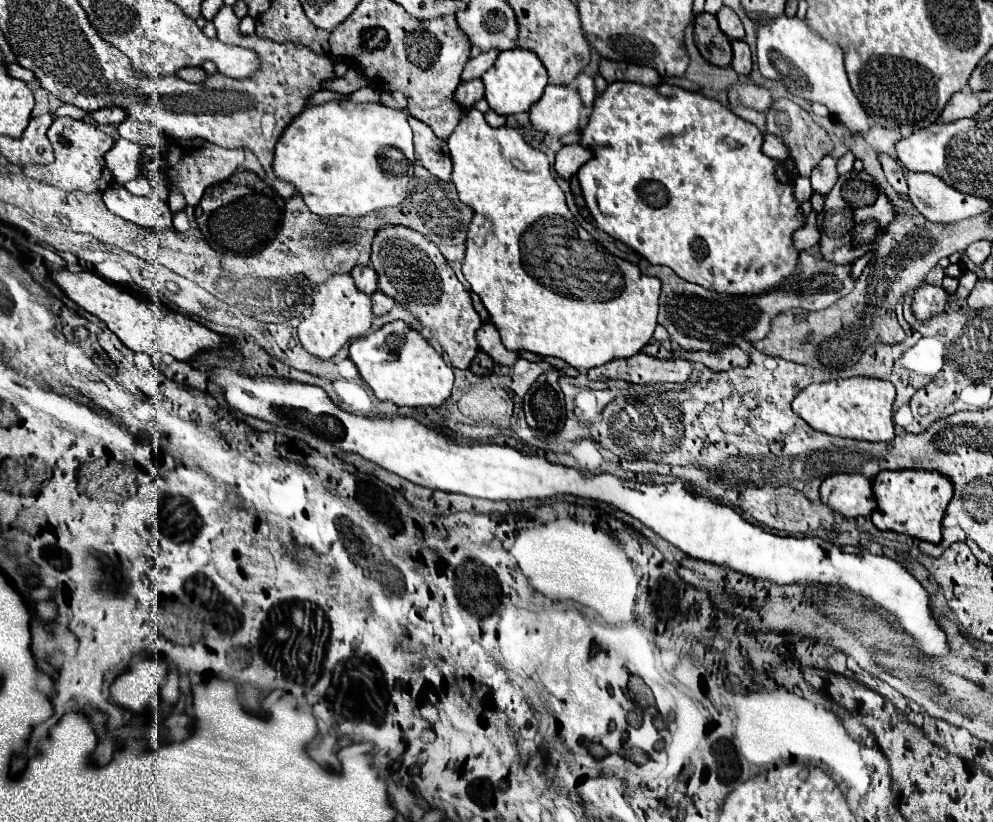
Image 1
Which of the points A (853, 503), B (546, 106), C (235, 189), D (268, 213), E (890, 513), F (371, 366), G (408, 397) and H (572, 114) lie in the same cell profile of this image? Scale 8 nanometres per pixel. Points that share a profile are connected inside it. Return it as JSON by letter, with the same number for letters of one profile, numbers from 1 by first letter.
{"A":1,"B":2,"C":3,"D":3,"E":4,"F":5,"G":5,"H":2}

